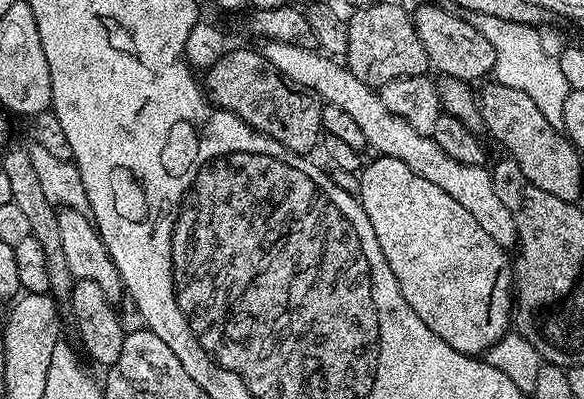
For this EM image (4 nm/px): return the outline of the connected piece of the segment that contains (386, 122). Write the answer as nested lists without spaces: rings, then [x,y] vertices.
[[[280,40],[263,41],[261,45],[262,58],[268,60],[276,72],[318,95],[323,103],[336,104],[336,108],[348,112],[348,116],[356,120],[360,132],[364,132],[364,140],[371,151],[378,150],[374,152],[383,158],[395,158],[408,164],[416,176],[424,176],[424,180],[448,192],[448,196],[452,196],[456,204],[461,204],[476,219],[476,224],[496,240],[496,244],[507,248],[515,245],[516,222],[512,220],[512,212],[508,212],[504,200],[496,196],[496,188],[486,166],[460,164],[460,160],[452,160],[452,156],[448,156],[431,135],[416,132],[404,119],[393,114],[384,104],[381,93],[375,87],[366,86],[364,80],[357,78],[337,57],[324,54],[317,48],[280,44]]]

